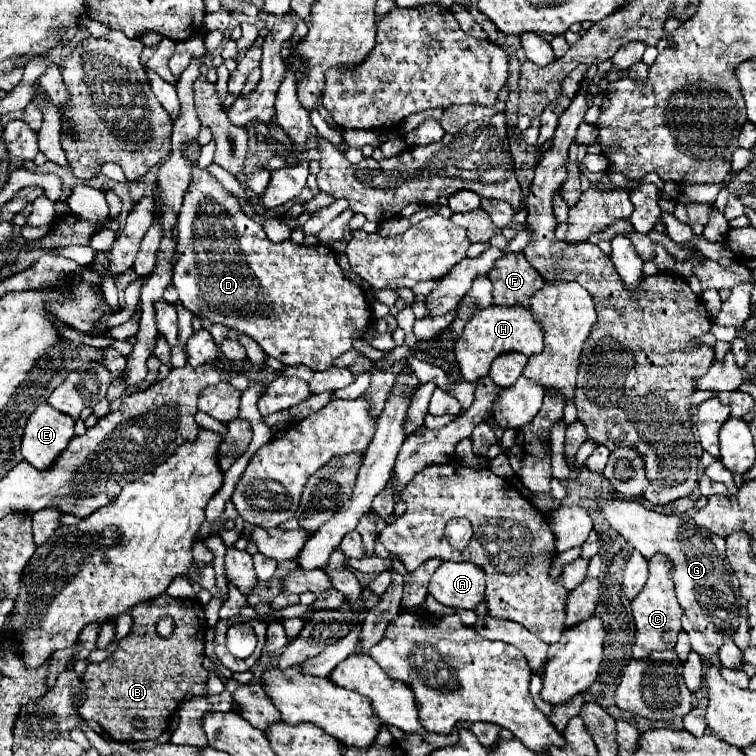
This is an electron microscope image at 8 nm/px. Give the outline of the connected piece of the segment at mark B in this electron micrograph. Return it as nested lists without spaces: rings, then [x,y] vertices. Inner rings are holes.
[[[165,592],[153,601],[132,608],[131,615],[134,632],[126,636],[126,648],[118,646],[104,662],[88,664],[84,674],[88,698],[80,706],[82,718],[96,720],[116,742],[160,738],[172,712],[182,702],[182,696],[194,684],[208,680],[208,672],[202,668],[206,622],[202,604],[198,600],[174,598]],[[158,614],[172,614],[176,618],[176,630],[170,638],[160,638],[156,634]],[[134,718],[142,718],[146,722],[146,730],[134,730]]]

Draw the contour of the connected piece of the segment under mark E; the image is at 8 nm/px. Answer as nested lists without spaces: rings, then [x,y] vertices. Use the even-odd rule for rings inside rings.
[[[44,402],[34,410],[34,414],[30,416],[30,420],[24,428],[22,456],[36,470],[50,470],[52,464],[58,460],[58,456],[68,448],[72,438],[74,438],[74,420],[70,416],[64,416],[64,414],[56,412],[50,404]]]

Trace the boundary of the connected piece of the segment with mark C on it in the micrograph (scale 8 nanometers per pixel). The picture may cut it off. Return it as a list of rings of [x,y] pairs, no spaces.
[[[656,554],[650,560],[650,576],[644,586],[644,592],[636,596],[636,602],[632,602],[632,616],[636,624],[636,640],[632,648],[632,658],[640,660],[646,658],[650,652],[658,650],[674,650],[678,632],[682,630],[680,626],[680,616],[682,608],[678,606],[678,600],[674,596],[674,584],[670,580],[670,564],[664,560],[664,554]]]

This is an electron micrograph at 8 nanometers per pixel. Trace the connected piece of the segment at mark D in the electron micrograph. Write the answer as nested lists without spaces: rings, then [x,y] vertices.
[[[200,144],[184,148],[184,158],[192,162],[192,182],[178,214],[180,258],[174,268],[172,284],[180,294],[180,302],[192,314],[206,316],[210,322],[248,334],[268,356],[278,358],[284,366],[304,364],[314,372],[330,368],[334,358],[352,348],[352,334],[366,332],[372,320],[372,310],[364,298],[364,290],[344,278],[336,256],[328,246],[298,246],[290,240],[276,244],[268,240],[264,228],[242,212],[240,202],[226,192],[208,170],[198,168],[198,156]]]

